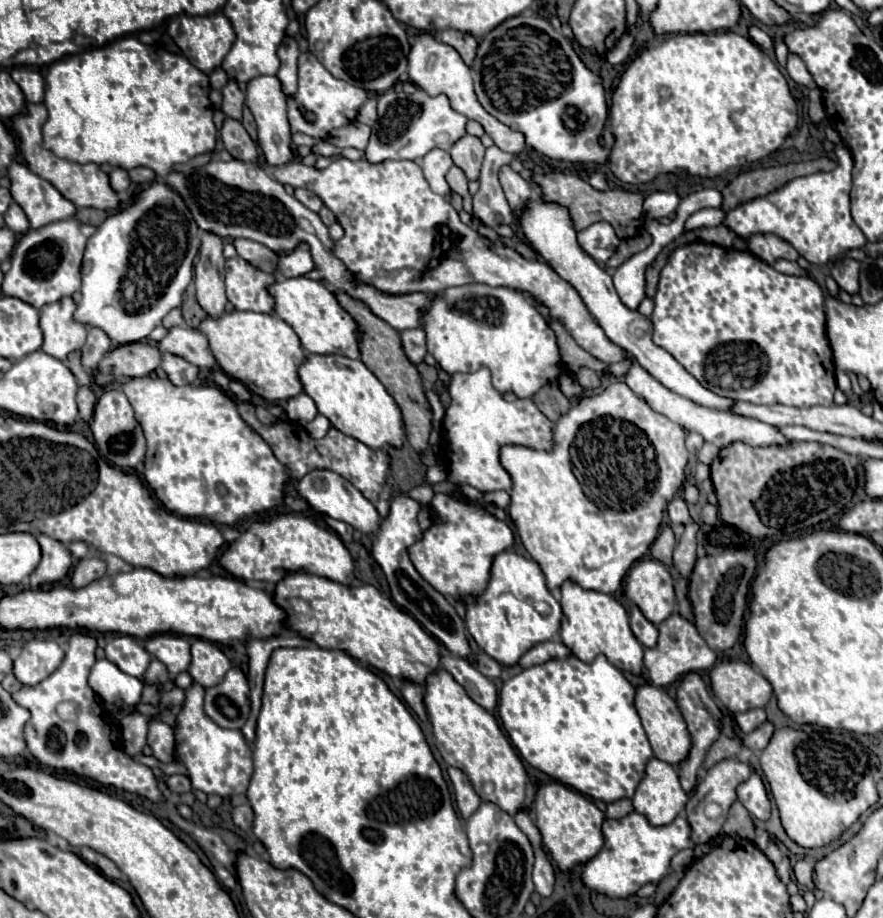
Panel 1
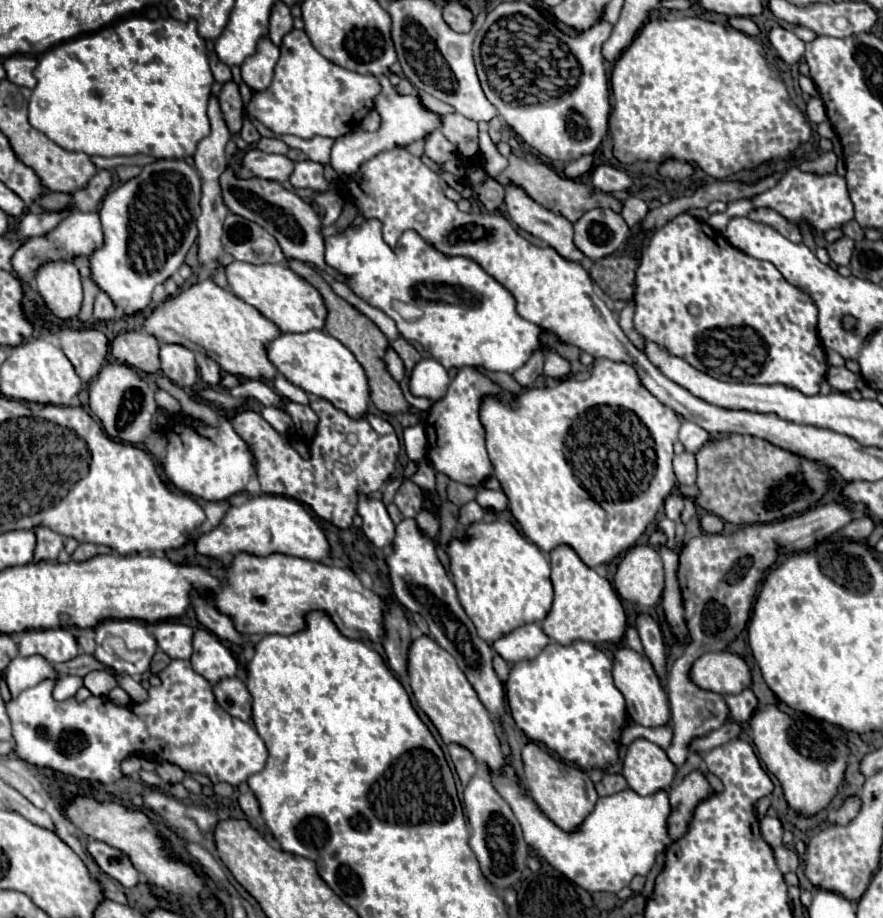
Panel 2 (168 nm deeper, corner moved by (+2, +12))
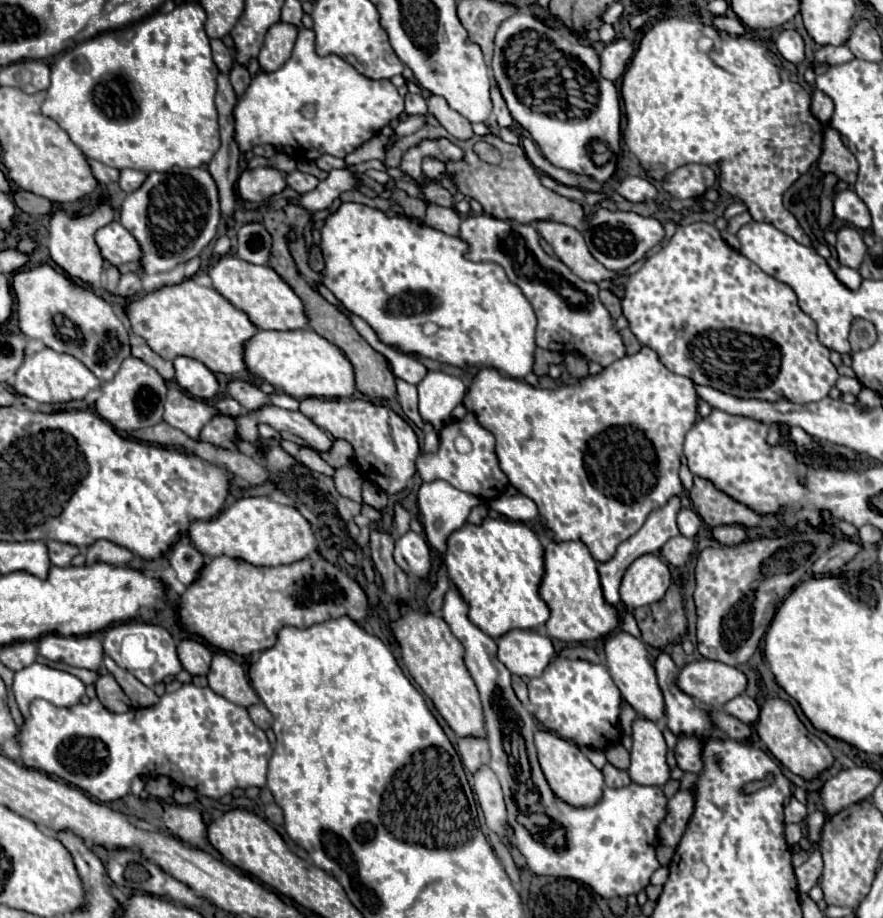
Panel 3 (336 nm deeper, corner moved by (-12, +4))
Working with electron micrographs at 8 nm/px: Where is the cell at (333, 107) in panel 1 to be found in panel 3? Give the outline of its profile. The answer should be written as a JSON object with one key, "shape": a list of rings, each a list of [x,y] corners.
{"shape":[[[301,27],[291,57],[273,73],[259,71],[245,93],[237,97],[235,141],[239,151],[257,145],[273,145],[295,161],[307,161],[315,153],[345,159],[365,141],[375,137],[403,111],[403,97],[387,81],[371,81],[337,55],[315,55],[315,33]]]}

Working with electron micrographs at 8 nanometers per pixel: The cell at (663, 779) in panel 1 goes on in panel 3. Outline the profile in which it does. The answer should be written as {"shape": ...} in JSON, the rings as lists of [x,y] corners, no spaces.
{"shape":[[[637,717],[631,725],[633,729],[633,745],[631,745],[631,765],[629,765],[629,777],[639,785],[665,785],[669,781],[669,767],[667,767],[667,745],[661,733],[661,727],[655,721],[649,721],[645,717]]]}

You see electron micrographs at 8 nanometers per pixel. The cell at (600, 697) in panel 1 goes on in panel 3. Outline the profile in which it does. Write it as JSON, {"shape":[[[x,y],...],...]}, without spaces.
{"shape":[[[555,657],[543,671],[543,677],[529,681],[529,701],[535,707],[535,717],[543,729],[561,735],[563,739],[571,739],[581,747],[595,747],[603,751],[605,747],[621,741],[617,725],[621,693],[605,665]]]}

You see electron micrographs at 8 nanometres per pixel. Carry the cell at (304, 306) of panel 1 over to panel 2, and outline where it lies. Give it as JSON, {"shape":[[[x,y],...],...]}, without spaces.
{"shape":[[[233,261],[227,267],[227,279],[231,291],[257,307],[267,319],[271,319],[283,333],[307,333],[311,329],[325,331],[325,301],[321,293],[309,285],[303,277],[293,273],[287,265],[251,265],[243,261]]]}

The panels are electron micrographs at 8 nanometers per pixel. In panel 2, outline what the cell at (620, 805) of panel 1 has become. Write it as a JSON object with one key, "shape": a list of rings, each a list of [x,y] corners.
{"shape":[[[603,775],[601,783],[597,785],[599,797],[609,797],[613,793],[619,793],[621,789],[627,789],[627,781],[623,775]]]}

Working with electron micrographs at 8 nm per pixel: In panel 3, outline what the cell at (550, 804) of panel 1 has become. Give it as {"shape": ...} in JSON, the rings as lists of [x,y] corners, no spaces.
{"shape":[[[539,729],[535,733],[535,747],[537,747],[541,769],[557,797],[567,801],[569,805],[583,805],[583,807],[595,805],[601,799],[603,787],[605,787],[603,773],[581,753],[581,749],[575,743],[571,743],[551,731]]]}

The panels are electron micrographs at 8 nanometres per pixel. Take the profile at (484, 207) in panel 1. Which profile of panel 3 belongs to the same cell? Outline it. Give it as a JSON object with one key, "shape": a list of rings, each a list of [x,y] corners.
{"shape":[[[493,83],[491,85],[491,101],[493,101],[493,115],[497,119],[497,123],[501,127],[511,127],[513,125],[513,117],[507,109],[507,103],[503,101],[503,95],[499,93],[499,87]]]}

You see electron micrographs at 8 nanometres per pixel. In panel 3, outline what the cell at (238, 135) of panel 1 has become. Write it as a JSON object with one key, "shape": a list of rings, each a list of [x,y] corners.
{"shape":[[[235,61],[233,67],[231,67],[231,71],[229,71],[229,79],[231,79],[231,85],[233,85],[235,93],[237,93],[237,95],[243,95],[243,91],[247,89],[247,85],[249,85],[249,81],[251,81],[251,75],[249,75],[249,71],[247,71],[245,65],[239,65],[239,63]]]}

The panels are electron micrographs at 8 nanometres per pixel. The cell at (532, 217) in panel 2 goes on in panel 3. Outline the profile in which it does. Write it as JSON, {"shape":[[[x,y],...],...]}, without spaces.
{"shape":[[[539,221],[541,237],[553,247],[555,255],[583,281],[601,283],[609,279],[613,285],[625,289],[623,317],[629,321],[629,329],[635,339],[657,353],[659,361],[677,375],[689,377],[695,385],[707,385],[733,397],[761,399],[761,401],[793,401],[809,403],[829,395],[831,387],[839,379],[837,369],[829,361],[829,349],[817,341],[815,321],[807,317],[799,305],[791,287],[763,273],[753,261],[741,253],[729,249],[723,243],[719,231],[709,223],[679,225],[675,235],[667,241],[667,247],[645,259],[643,267],[633,275],[603,269],[599,261],[589,253],[581,233],[569,225]]]}

